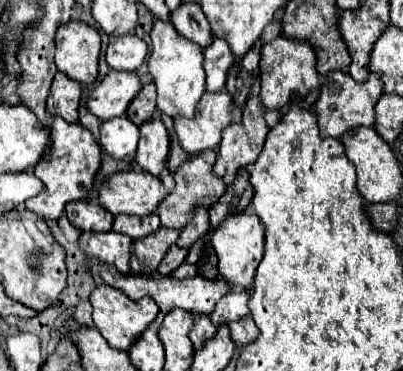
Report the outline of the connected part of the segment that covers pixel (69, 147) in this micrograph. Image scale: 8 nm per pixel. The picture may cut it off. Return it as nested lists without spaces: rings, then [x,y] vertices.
[[[54,116],[50,126],[50,148],[46,156],[34,166],[34,176],[42,180],[44,190],[26,200],[26,208],[38,212],[42,218],[58,218],[64,212],[66,202],[70,200],[86,200],[92,192],[92,180],[96,170],[100,168],[100,146],[96,144],[92,132],[84,126],[70,124],[62,116]]]

